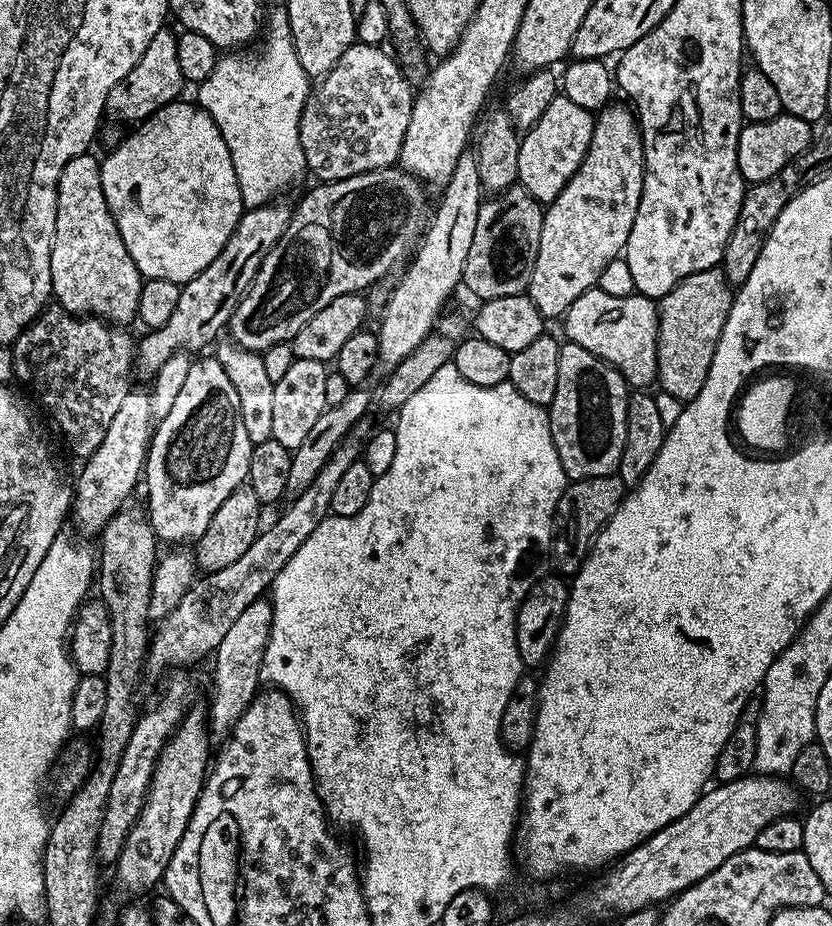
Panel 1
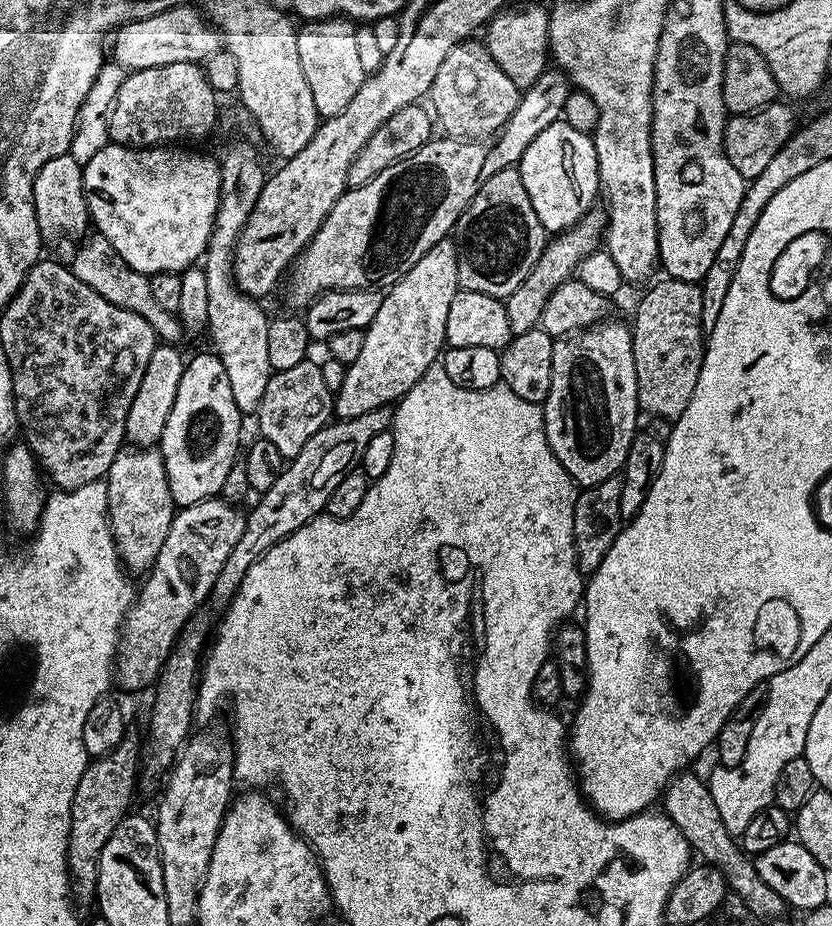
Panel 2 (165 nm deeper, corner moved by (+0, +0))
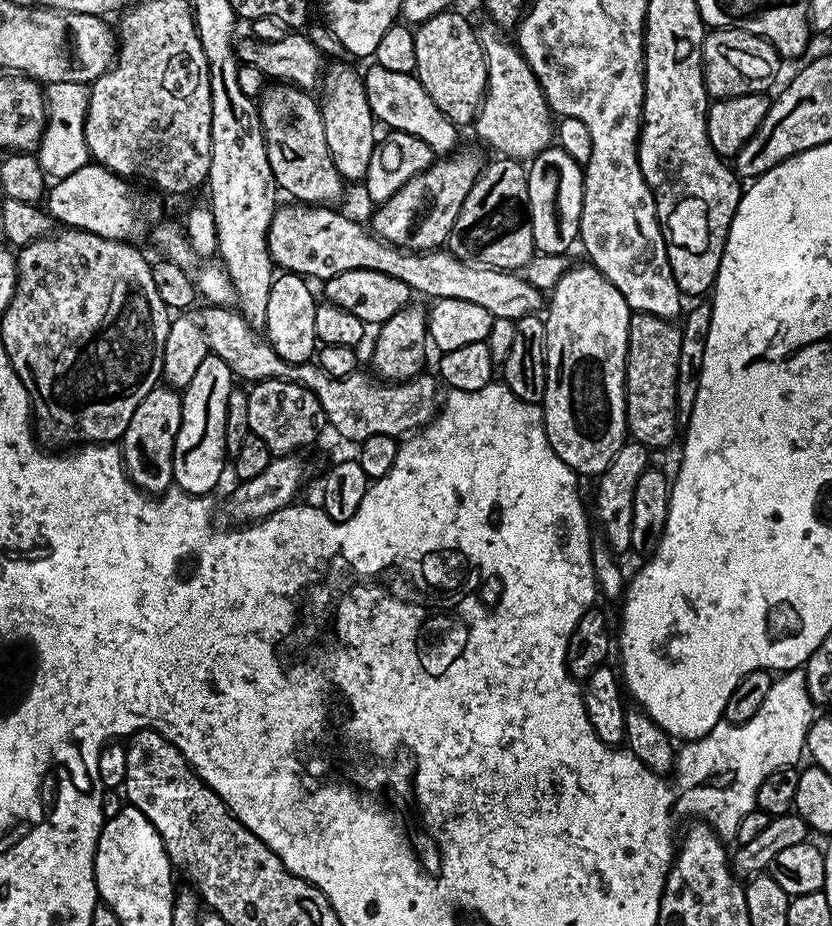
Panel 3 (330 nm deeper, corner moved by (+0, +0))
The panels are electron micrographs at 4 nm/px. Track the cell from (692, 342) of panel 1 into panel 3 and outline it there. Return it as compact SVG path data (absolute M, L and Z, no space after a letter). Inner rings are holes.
M633 312L628 331L628 365L624 379L628 436L649 450L664 448L676 436L676 395L678 354L682 350L682 332L671 320L645 312Z

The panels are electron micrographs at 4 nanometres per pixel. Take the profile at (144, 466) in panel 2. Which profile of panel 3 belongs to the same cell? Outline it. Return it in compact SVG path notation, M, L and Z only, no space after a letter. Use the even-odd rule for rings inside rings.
M158 386L138 402L138 410L130 417L130 426L126 426L122 437L122 455L124 457L124 468L128 471L129 478L132 479L143 492L149 494L159 494L167 492L173 487L174 481L174 442L178 438L178 430L182 426L182 396L175 388Z

